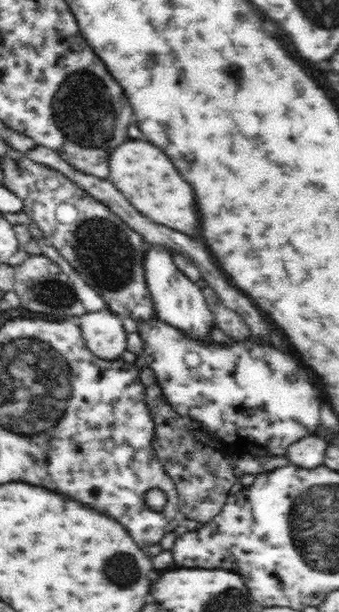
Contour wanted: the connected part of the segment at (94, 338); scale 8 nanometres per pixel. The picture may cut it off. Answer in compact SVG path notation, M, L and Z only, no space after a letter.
M109 310L86 312L78 318L78 324L87 347L94 354L108 360L122 357L128 333L117 314Z

